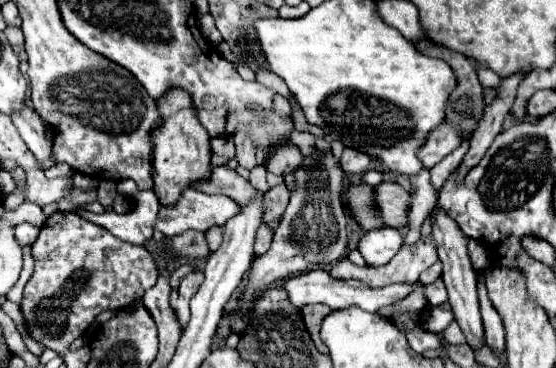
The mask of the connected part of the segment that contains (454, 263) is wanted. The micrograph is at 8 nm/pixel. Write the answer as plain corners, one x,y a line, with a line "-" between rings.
437,206
433,212
435,212
433,214
433,220
435,220
433,222
433,238
437,240
439,260
443,262
441,278
447,286
447,292
449,292
449,304
451,304
455,320
461,326
469,346
473,350
479,350
485,346
485,326
483,326
483,318
481,318
481,310
479,310
479,298
477,298
477,276
475,276
475,270
471,268
469,254
467,254
467,236

